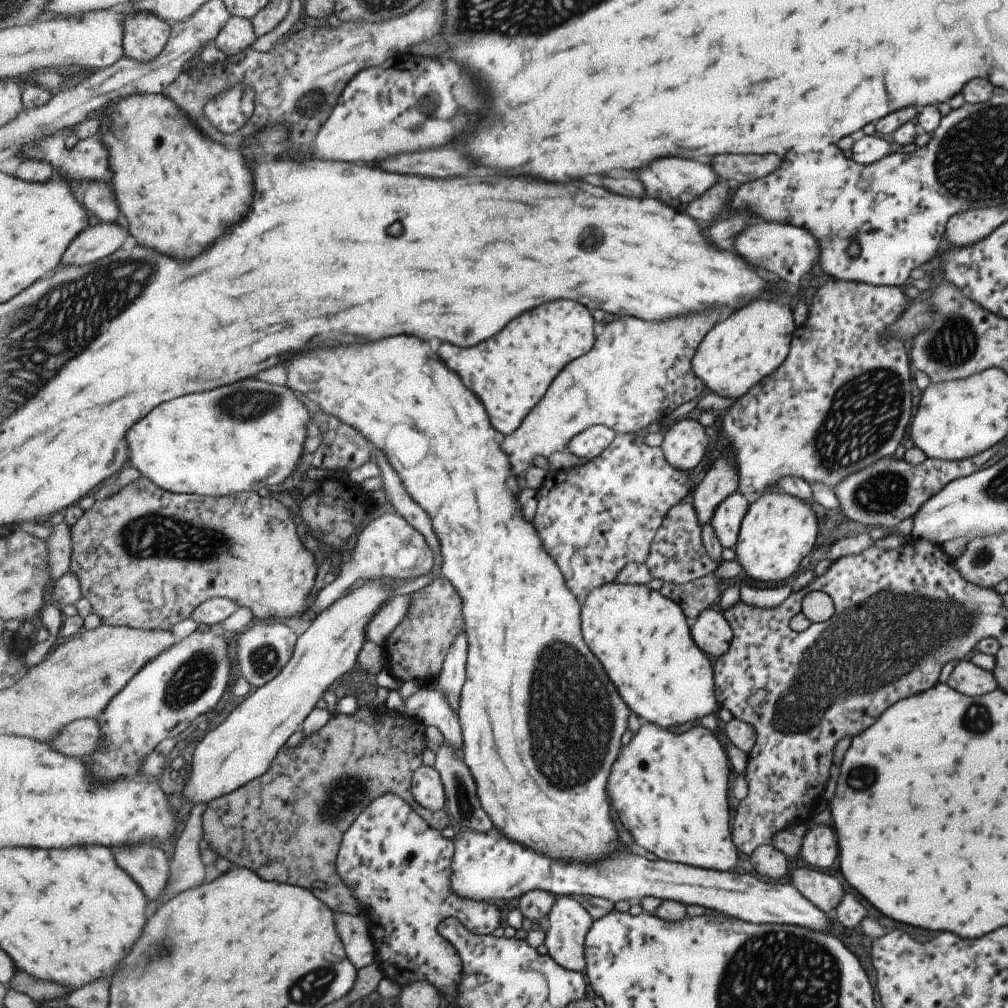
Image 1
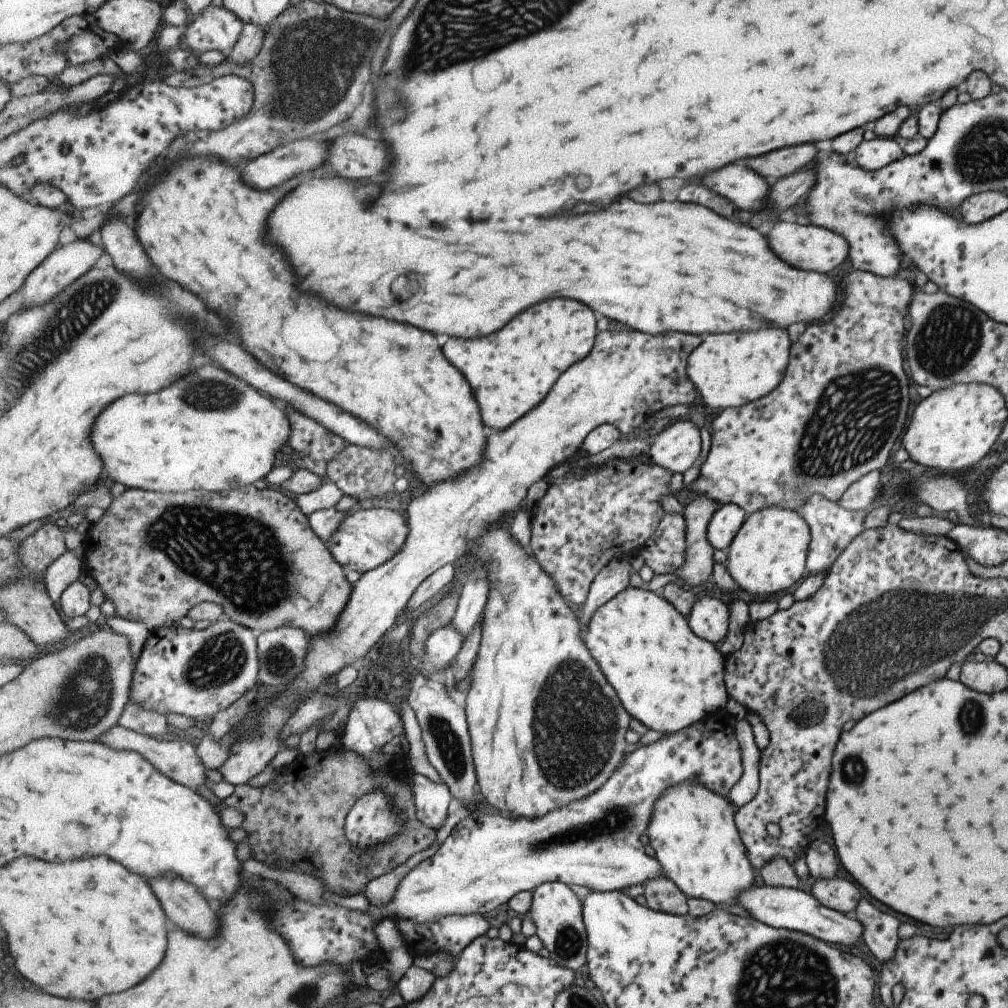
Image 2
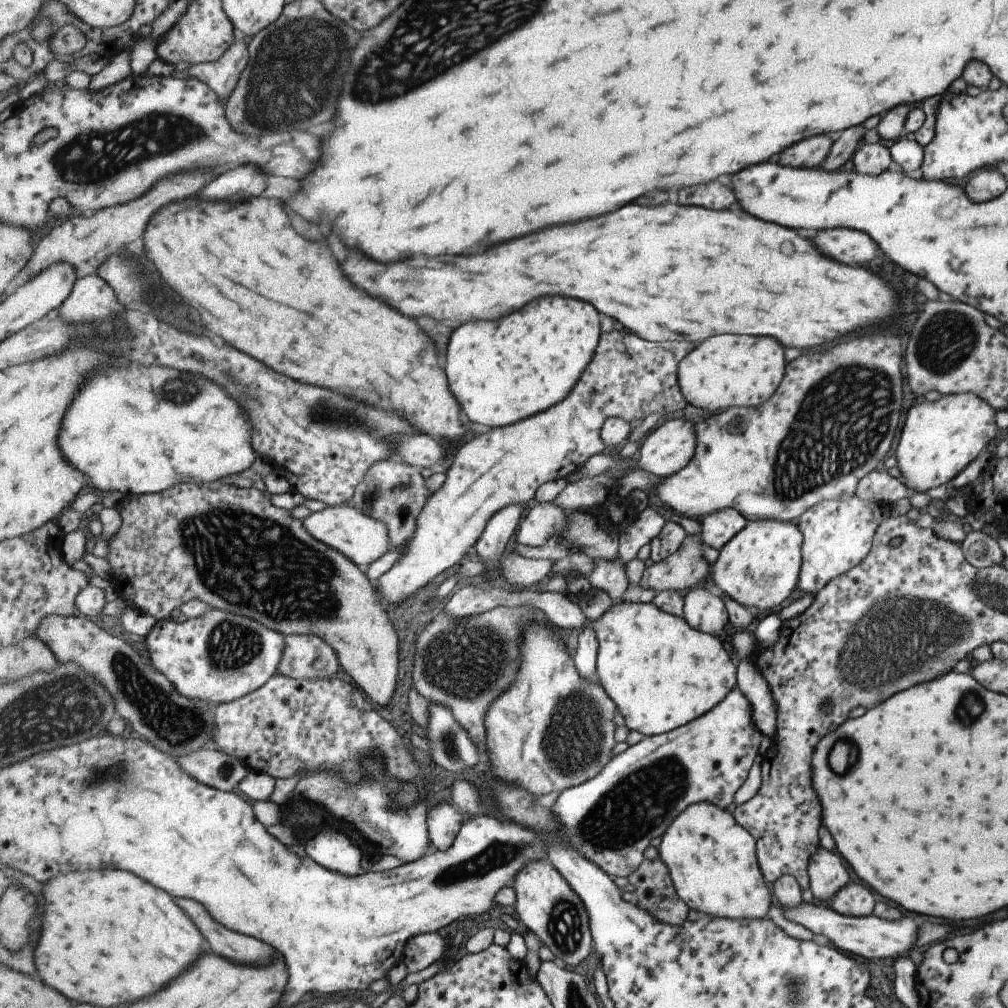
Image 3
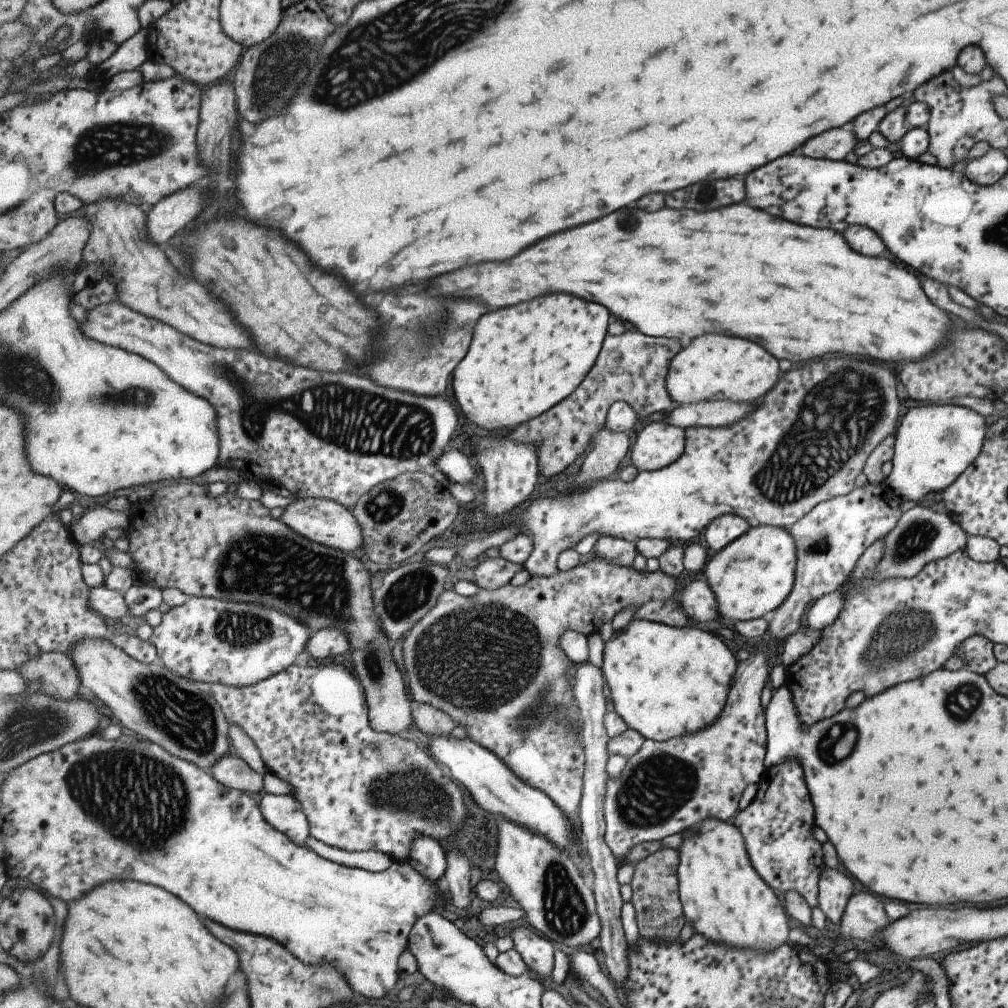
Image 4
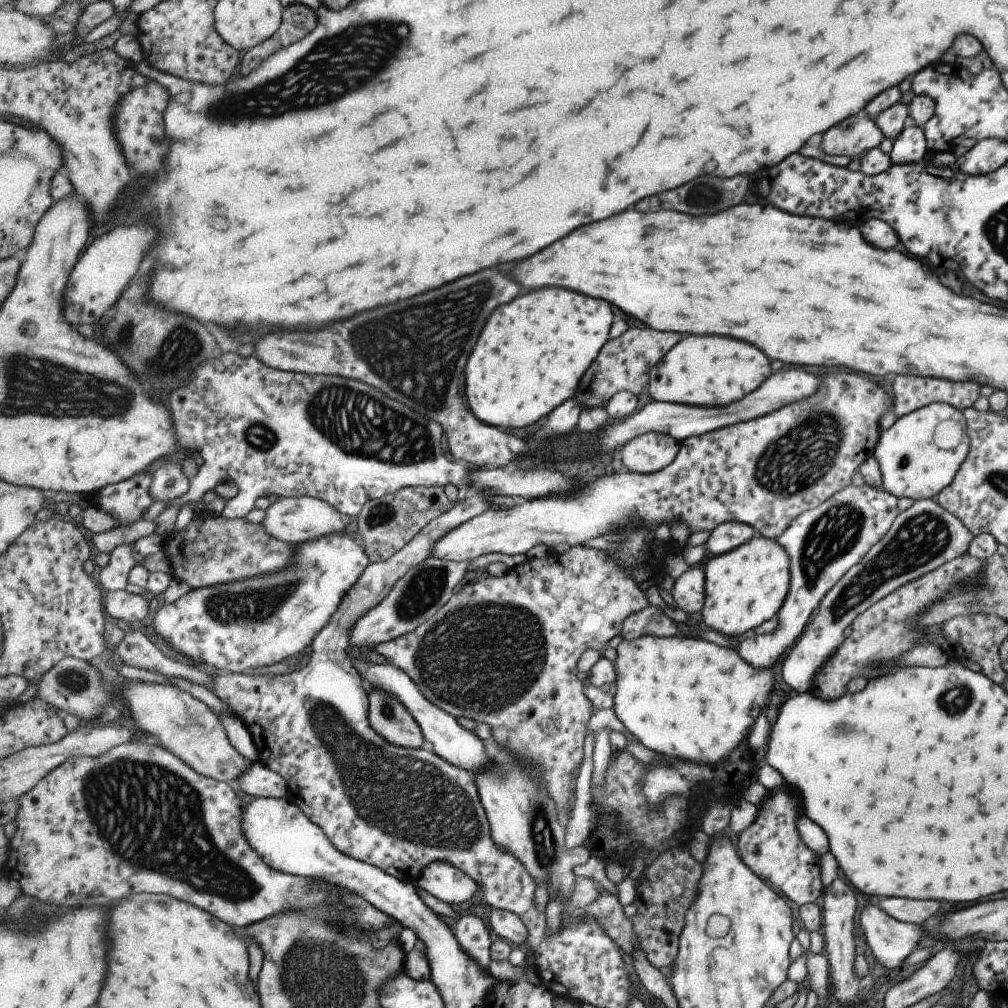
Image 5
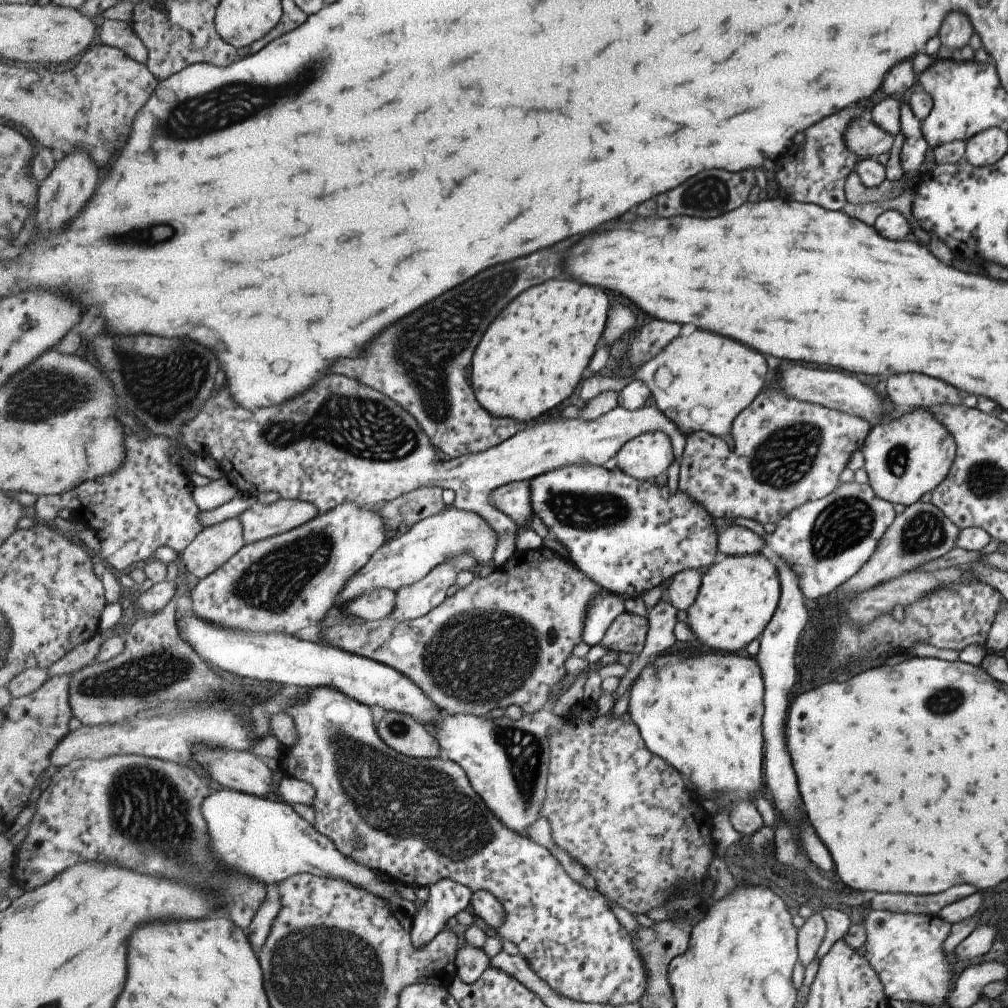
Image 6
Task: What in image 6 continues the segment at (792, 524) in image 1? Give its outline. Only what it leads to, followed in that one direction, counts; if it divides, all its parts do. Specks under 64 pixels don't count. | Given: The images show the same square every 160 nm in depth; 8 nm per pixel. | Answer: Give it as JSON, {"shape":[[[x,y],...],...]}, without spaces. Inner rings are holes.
{"shape":[[[747,554],[747,556],[722,556],[708,571],[704,571],[704,580],[696,604],[687,611],[687,625],[697,639],[717,652],[739,652],[747,644],[761,636],[769,620],[779,606],[780,580],[774,558],[770,554]]]}

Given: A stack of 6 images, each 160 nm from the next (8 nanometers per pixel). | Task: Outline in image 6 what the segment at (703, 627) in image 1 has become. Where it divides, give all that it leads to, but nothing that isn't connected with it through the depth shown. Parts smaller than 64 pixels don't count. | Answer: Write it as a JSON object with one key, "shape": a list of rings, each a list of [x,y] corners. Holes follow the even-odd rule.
{"shape":[[[686,569],[672,577],[669,582],[667,599],[678,610],[689,611],[696,604],[704,571]]]}

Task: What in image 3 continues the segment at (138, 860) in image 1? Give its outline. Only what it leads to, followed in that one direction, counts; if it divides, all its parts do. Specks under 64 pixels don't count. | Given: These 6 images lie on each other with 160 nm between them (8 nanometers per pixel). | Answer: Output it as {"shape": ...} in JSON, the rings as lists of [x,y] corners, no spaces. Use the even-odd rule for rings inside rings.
{"shape":[[[181,898],[181,908],[185,908],[185,912],[189,912],[189,916],[193,916],[193,922],[197,924],[197,928],[201,928],[201,932],[205,932],[205,940],[209,940],[209,944],[213,944],[213,952],[217,952],[225,958],[233,958],[237,962],[245,962],[245,964],[271,962],[275,950],[269,944],[225,928],[207,912],[207,908],[203,904],[193,902],[189,898]]]}

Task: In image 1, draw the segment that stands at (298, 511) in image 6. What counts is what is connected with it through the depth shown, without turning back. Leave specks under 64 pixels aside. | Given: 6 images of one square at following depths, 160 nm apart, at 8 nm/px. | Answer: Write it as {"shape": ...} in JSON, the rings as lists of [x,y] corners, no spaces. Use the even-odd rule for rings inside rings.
{"shape":[[[386,509],[381,516],[373,519],[356,536],[356,545],[350,556],[346,556],[341,572],[335,582],[321,591],[321,597],[312,602],[312,607],[305,609],[298,620],[312,622],[312,620],[345,594],[359,582],[366,582],[378,577],[391,577],[399,581],[409,581],[418,576],[429,574],[436,566],[436,554],[431,550],[427,538],[415,530],[411,523],[392,509]]]}

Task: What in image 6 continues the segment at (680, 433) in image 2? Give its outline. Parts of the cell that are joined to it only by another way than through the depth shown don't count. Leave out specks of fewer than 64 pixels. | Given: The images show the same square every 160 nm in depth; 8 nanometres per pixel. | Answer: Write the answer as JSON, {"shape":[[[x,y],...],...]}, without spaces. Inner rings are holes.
{"shape":[[[651,430],[621,448],[617,468],[638,480],[650,480],[665,475],[673,460],[673,438],[663,430]]]}

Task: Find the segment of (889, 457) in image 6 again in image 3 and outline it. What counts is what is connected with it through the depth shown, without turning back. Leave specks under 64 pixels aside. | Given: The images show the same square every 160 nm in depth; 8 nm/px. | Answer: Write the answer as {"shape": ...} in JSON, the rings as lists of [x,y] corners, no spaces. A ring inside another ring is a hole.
{"shape":[[[975,394],[941,395],[934,402],[919,402],[907,410],[895,446],[900,481],[915,492],[941,486],[950,482],[985,446],[999,437],[995,410]]]}

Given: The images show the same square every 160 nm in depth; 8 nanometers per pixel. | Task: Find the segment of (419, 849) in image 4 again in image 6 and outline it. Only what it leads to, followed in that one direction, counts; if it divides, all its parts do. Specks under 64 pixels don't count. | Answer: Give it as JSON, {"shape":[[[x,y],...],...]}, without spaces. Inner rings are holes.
{"shape":[[[445,878],[429,888],[429,898],[417,908],[412,927],[413,944],[424,948],[441,934],[447,922],[472,905],[474,893],[453,878]]]}

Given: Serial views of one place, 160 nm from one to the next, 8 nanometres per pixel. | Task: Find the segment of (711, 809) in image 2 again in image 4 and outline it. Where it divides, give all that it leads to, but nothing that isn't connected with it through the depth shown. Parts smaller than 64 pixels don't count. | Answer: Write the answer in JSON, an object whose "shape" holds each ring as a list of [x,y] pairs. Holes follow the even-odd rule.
{"shape":[[[709,818],[684,832],[682,843],[678,846],[680,865],[678,877],[680,899],[684,913],[695,932],[705,935],[714,943],[735,944],[743,948],[763,948],[763,951],[775,951],[781,942],[787,940],[787,916],[775,892],[763,882],[753,870],[749,860],[746,840],[740,828],[733,822]]]}

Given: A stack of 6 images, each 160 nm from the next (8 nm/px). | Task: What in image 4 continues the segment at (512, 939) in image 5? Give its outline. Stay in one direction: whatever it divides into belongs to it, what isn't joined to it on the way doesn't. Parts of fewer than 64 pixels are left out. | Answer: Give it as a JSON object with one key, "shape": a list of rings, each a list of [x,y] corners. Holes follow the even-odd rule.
{"shape":[[[516,928],[511,936],[515,941],[514,949],[520,955],[527,970],[534,972],[540,980],[553,978],[553,970],[555,970],[553,950],[556,945],[527,928]]]}

